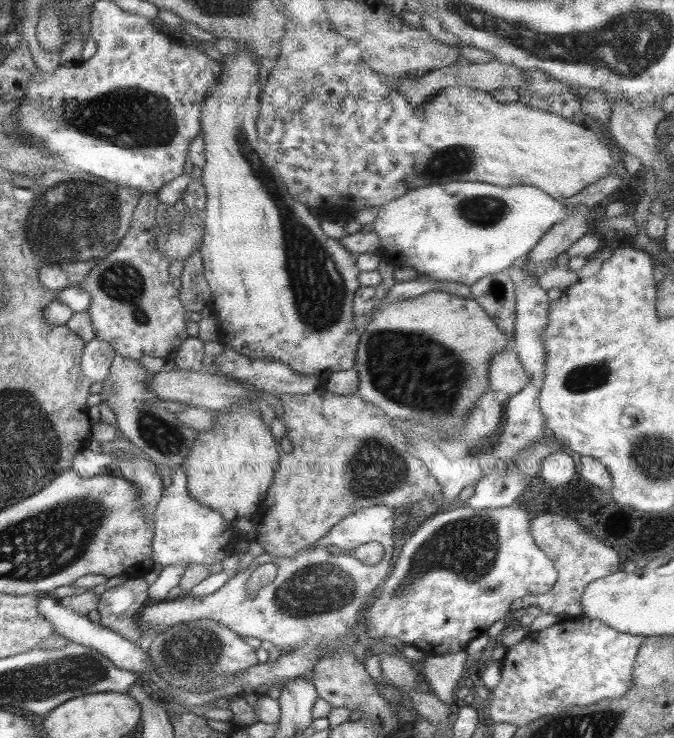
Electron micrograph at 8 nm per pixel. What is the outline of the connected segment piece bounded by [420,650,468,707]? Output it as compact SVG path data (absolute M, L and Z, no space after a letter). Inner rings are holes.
M462 650L455 654L426 657L422 663L421 679L428 683L434 698L445 706L450 707L455 703L452 699L454 688L464 676L467 656L466 650Z

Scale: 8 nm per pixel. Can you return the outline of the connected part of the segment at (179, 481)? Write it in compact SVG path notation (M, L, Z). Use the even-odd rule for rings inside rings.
M170 465L169 468L172 483L162 492L161 500L153 515L155 529L152 560L154 564L160 564L162 567L180 565L186 568L191 564L210 566L221 562L232 552L238 538L236 522L226 522L216 510L199 504L193 496L190 496L183 465Z

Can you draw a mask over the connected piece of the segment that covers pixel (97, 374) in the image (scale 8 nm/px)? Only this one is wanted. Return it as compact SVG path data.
M96 338L86 342L81 356L81 374L91 384L106 383L115 356L112 345L107 342Z

